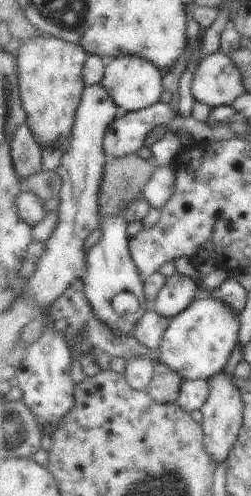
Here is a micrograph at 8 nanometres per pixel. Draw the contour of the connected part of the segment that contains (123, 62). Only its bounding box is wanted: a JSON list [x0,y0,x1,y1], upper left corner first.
[103,55,166,113]

